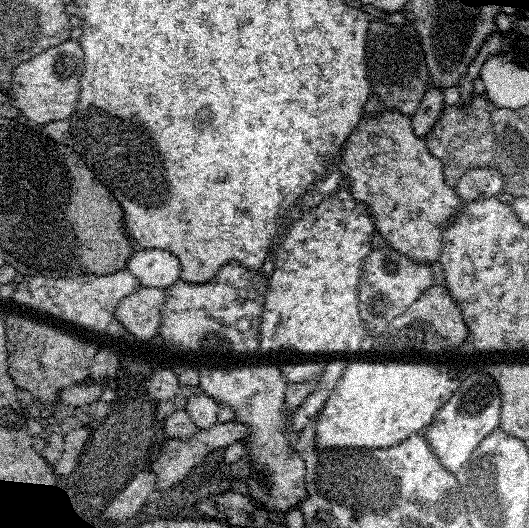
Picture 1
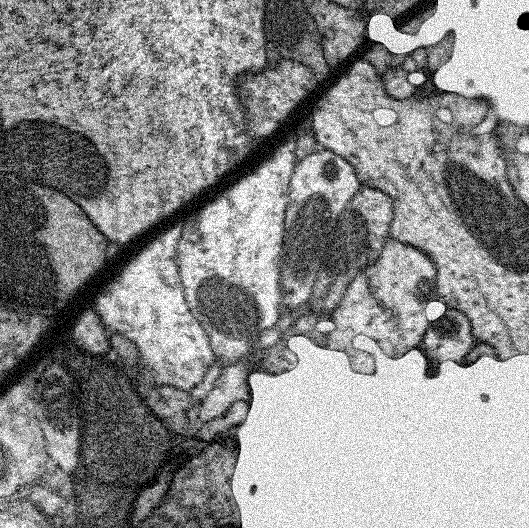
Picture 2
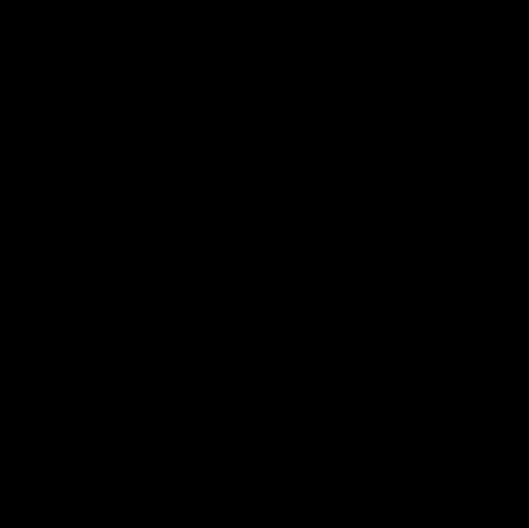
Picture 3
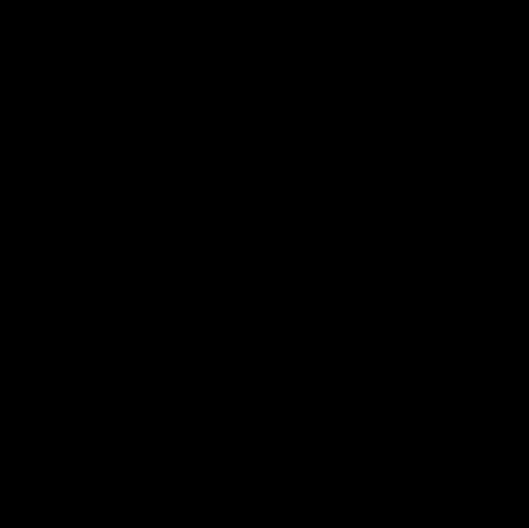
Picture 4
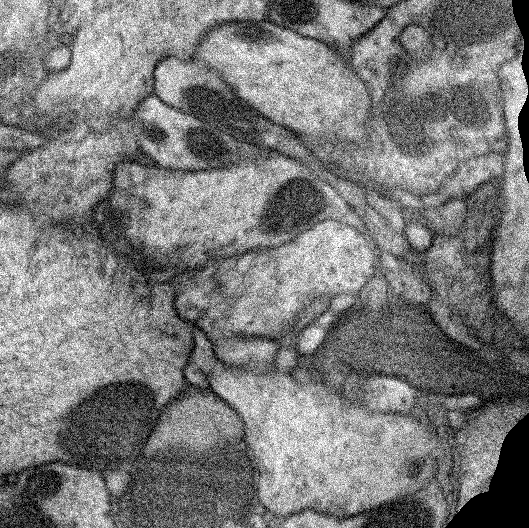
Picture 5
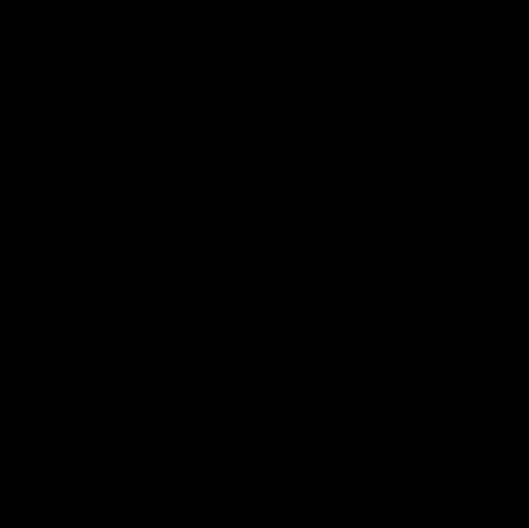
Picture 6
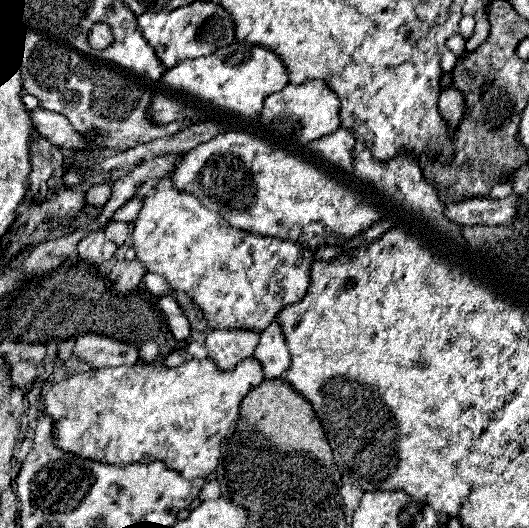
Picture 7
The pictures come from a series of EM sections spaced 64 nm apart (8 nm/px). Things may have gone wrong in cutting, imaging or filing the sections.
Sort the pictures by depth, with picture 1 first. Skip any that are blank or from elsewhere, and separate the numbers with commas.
1, 7, 5, 2

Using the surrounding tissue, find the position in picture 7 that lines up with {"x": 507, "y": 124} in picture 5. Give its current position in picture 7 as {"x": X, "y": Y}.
{"x": 16, "y": 81}

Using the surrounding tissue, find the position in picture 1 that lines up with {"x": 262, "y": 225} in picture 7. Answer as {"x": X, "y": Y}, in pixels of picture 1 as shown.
{"x": 269, "y": 327}

